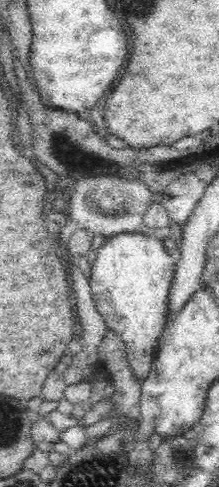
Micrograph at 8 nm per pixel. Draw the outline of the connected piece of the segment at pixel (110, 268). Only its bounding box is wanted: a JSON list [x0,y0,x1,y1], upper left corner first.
[89,230,177,380]

